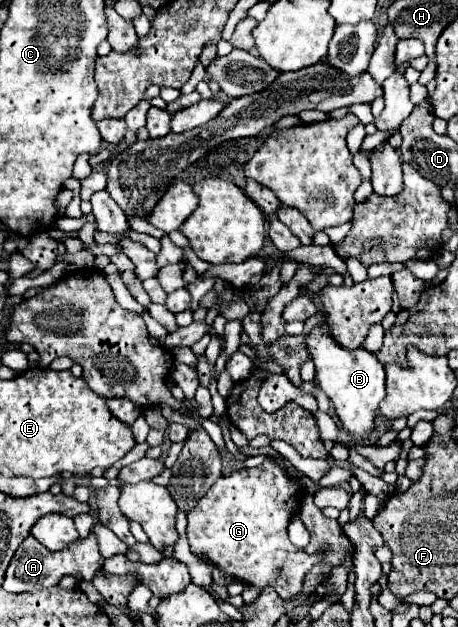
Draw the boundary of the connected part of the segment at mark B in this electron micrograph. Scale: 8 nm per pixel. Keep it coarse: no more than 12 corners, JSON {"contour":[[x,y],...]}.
{"contour":[[327,325],[307,347],[343,429],[367,437],[385,397],[385,369],[343,349]]}

